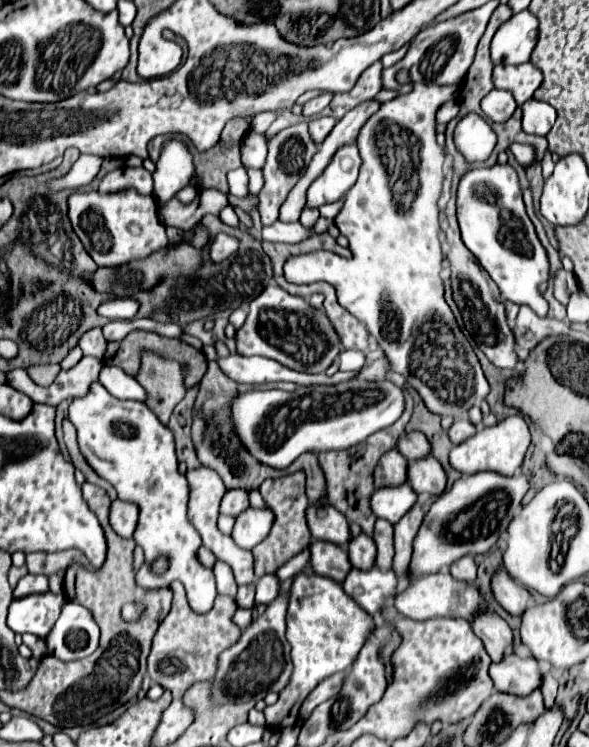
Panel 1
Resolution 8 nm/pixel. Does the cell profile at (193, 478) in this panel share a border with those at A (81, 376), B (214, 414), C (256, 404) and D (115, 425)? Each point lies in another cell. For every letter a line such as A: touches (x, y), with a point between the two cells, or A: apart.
A: apart
B: touches (217, 473)
C: apart
D: touches (186, 512)

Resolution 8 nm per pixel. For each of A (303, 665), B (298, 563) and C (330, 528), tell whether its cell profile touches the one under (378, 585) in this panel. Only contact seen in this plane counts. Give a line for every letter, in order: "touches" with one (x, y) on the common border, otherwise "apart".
A: touches (356, 603)
B: apart
C: apart

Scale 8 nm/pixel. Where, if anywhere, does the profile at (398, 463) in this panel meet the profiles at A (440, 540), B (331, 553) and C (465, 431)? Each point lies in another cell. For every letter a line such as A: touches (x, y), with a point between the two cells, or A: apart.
A: apart
B: apart
C: apart

